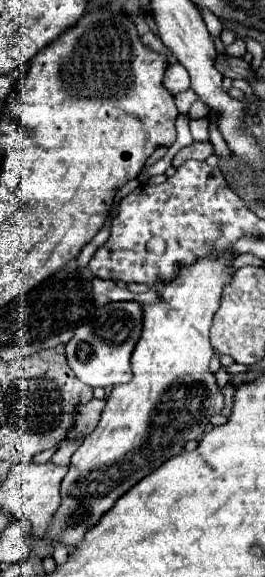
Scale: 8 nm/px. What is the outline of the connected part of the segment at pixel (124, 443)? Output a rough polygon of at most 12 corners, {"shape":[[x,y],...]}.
{"shape":[[231,251],[143,305],[133,379],[73,453],[43,541],[75,547],[213,427]]}

